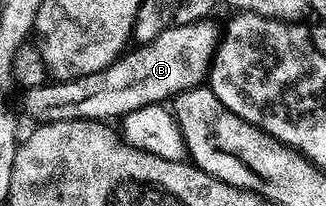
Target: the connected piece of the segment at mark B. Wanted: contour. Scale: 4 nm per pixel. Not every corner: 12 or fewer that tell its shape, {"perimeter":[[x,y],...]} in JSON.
{"perimeter":[[202,23],[100,73],[25,88],[35,124],[111,121],[199,86]]}

